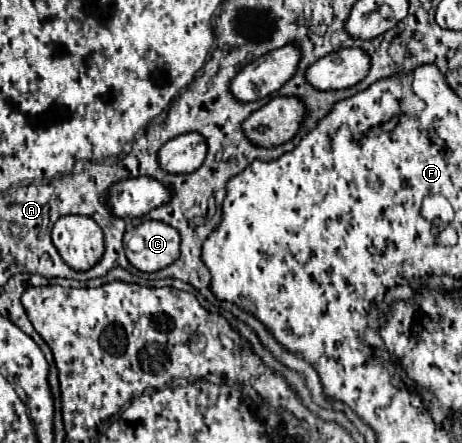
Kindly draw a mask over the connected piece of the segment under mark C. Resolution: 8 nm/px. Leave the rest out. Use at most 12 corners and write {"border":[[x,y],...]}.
{"border":[[145,220],[123,244],[129,262],[157,272],[181,254],[177,228]]}

